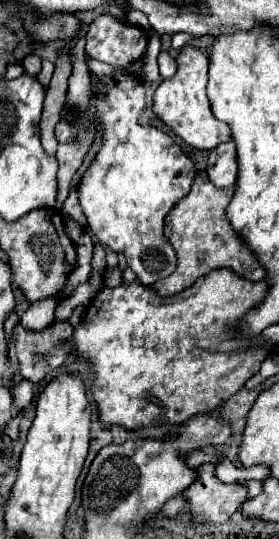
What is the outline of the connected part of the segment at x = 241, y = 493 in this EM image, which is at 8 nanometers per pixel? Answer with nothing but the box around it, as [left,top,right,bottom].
[184,463,248,521]

